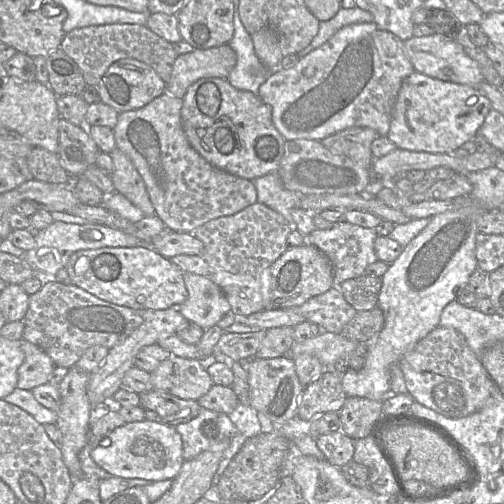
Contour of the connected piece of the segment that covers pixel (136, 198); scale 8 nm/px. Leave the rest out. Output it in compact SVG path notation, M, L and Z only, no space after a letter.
M117 147L110 153L113 161L112 181L115 192L124 195L146 216L155 215L143 178L129 157Z

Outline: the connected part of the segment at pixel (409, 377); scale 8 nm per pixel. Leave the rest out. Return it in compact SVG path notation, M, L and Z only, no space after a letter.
M437 326L421 339L398 362L403 372L408 393L423 406L448 418L462 418L479 411L493 393L494 381L481 360L468 346L465 337L457 330Z

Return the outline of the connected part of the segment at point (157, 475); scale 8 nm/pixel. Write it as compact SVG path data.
M145 419L125 423L112 430L91 451L92 460L112 476L137 478L151 482L173 480L183 463L183 442L175 427Z

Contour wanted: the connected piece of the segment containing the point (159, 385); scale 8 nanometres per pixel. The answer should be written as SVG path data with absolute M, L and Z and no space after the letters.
M175 355L162 361L150 375L155 390L184 400L197 401L214 385L205 362Z

